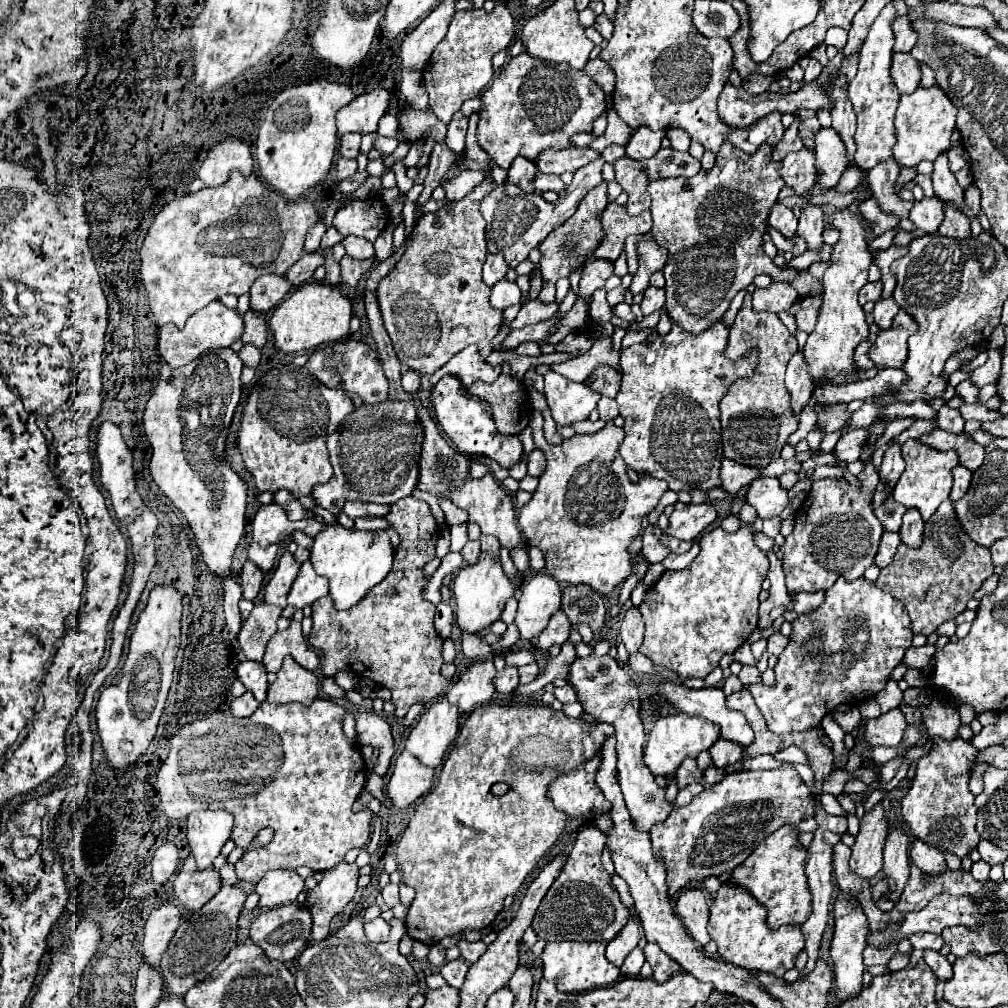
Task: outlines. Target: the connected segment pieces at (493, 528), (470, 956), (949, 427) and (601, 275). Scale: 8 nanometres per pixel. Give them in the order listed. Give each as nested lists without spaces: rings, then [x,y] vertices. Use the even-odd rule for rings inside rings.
[[[485,474],[483,478],[479,480],[469,480],[465,482],[457,492],[451,494],[451,500],[455,506],[467,510],[469,514],[469,522],[475,522],[481,526],[481,532],[483,534],[491,534],[495,536],[503,548],[517,548],[523,538],[521,538],[521,532],[517,528],[517,522],[515,522],[515,506],[513,506],[513,496],[491,476],[491,474]]]
[[[459,940],[457,944],[455,944],[459,950],[461,950],[461,958],[465,958],[467,962],[477,962],[483,954],[485,954],[485,950],[487,950],[487,946],[479,940],[479,942],[467,942],[467,940]]]
[[[943,406],[935,414],[935,422],[937,422],[937,428],[947,430],[951,434],[961,434],[963,432],[963,426],[965,426],[965,420],[961,418],[959,410],[953,410],[953,408],[947,408],[947,406]]]
[[[603,258],[589,260],[583,268],[581,274],[581,284],[579,284],[579,296],[589,298],[591,292],[599,290],[605,286],[605,280],[613,274],[613,262],[603,262]]]

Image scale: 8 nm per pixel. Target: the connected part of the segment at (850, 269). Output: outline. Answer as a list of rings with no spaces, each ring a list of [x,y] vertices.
[[[837,210],[833,216],[833,226],[841,232],[841,238],[833,246],[831,266],[825,270],[823,276],[823,304],[819,308],[817,326],[809,334],[807,344],[803,348],[805,362],[809,366],[809,374],[813,376],[815,384],[833,384],[825,376],[829,370],[859,374],[861,370],[855,366],[853,354],[857,344],[869,338],[869,326],[865,322],[863,306],[857,302],[857,292],[867,284],[867,268],[873,258],[865,242],[865,228],[859,216],[853,216],[849,210]]]

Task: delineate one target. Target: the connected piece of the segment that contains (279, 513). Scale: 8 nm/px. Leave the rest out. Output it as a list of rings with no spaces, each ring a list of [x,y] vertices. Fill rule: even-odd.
[[[277,504],[261,506],[251,522],[251,536],[259,546],[269,546],[277,544],[283,538],[291,536],[295,530],[303,530],[311,536],[321,532],[325,528],[325,522],[321,520],[301,520],[301,522],[291,522],[285,514],[285,510]]]

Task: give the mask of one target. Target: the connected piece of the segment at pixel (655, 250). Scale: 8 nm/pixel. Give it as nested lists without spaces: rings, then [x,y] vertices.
[[[653,240],[641,242],[639,244],[639,270],[633,276],[631,292],[641,294],[645,288],[649,288],[651,274],[655,274],[657,270],[663,270],[665,262],[667,262],[667,250],[657,246]]]

